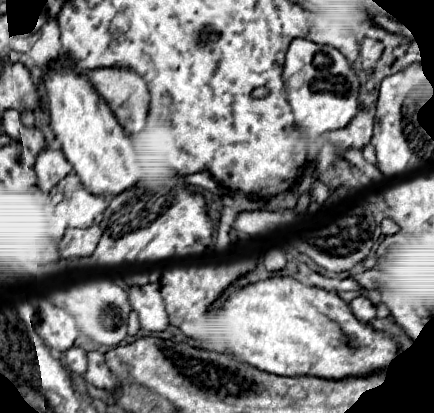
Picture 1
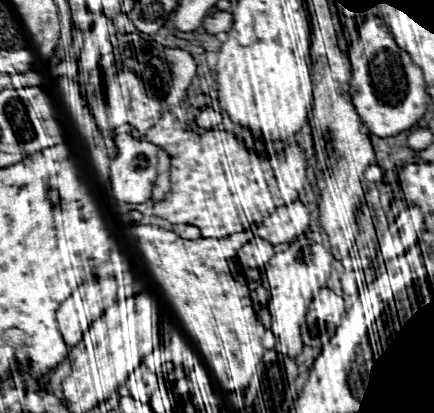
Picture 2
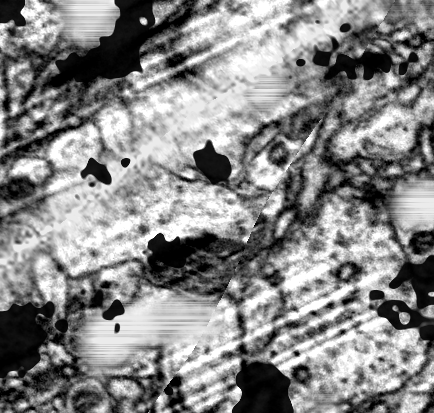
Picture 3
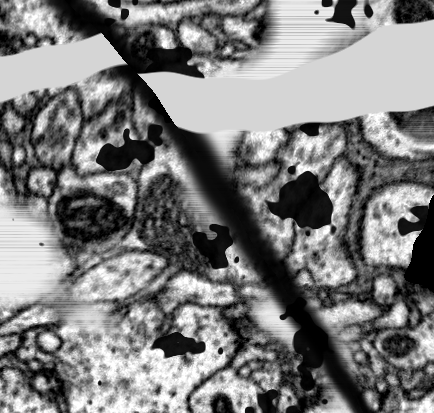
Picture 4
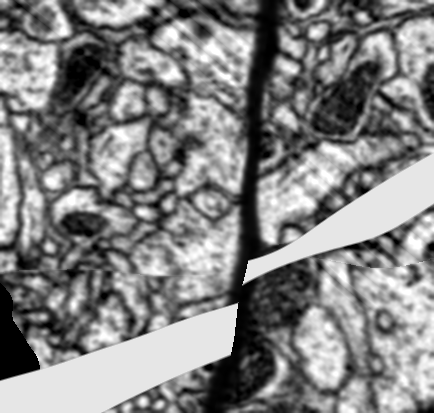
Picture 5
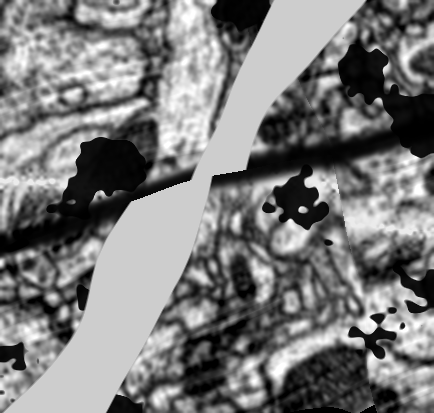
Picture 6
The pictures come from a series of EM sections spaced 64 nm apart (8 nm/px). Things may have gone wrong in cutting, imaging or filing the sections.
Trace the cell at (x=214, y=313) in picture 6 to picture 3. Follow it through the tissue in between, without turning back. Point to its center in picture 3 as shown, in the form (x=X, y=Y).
(x=51, y=282)

